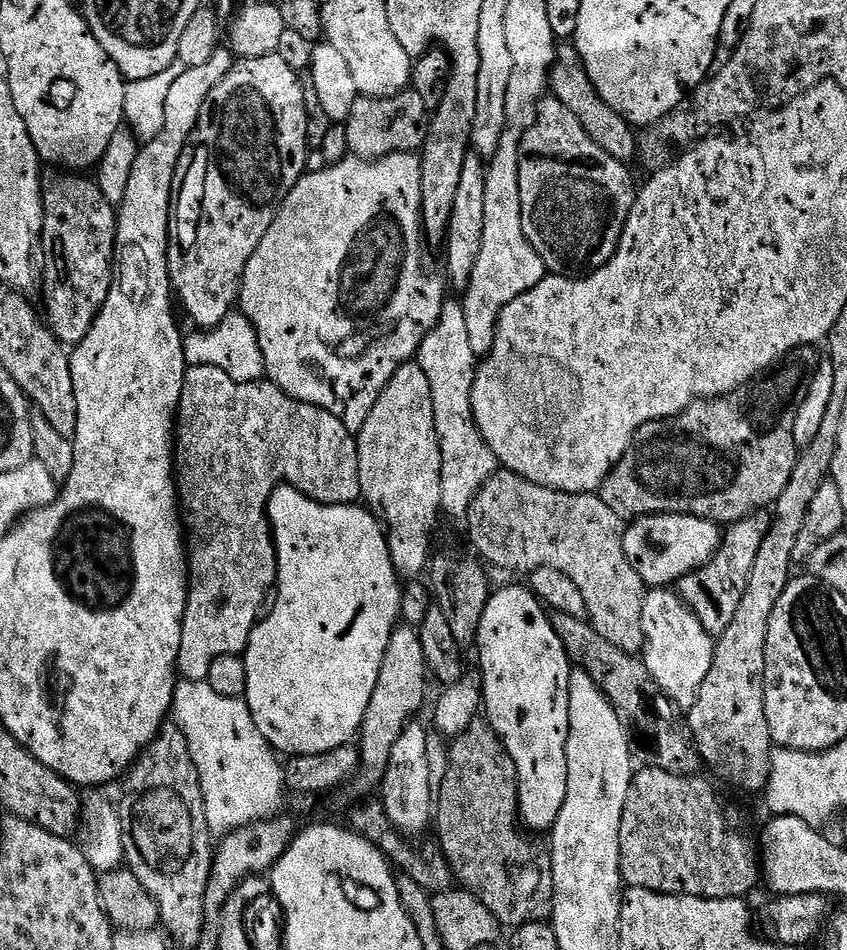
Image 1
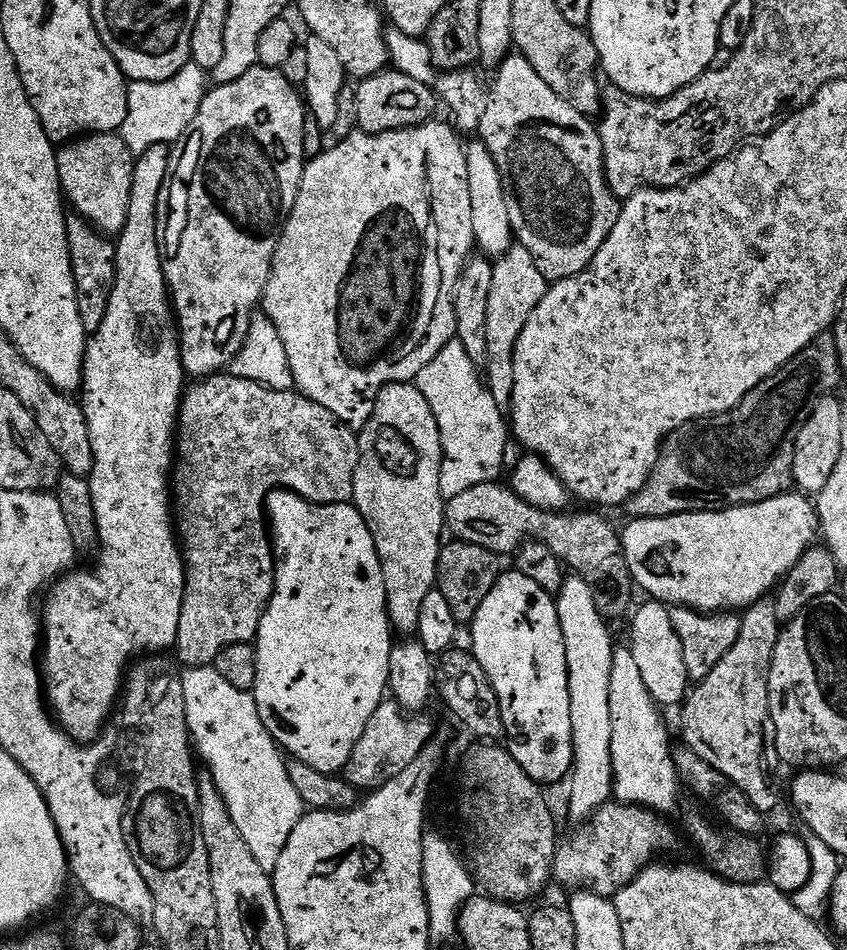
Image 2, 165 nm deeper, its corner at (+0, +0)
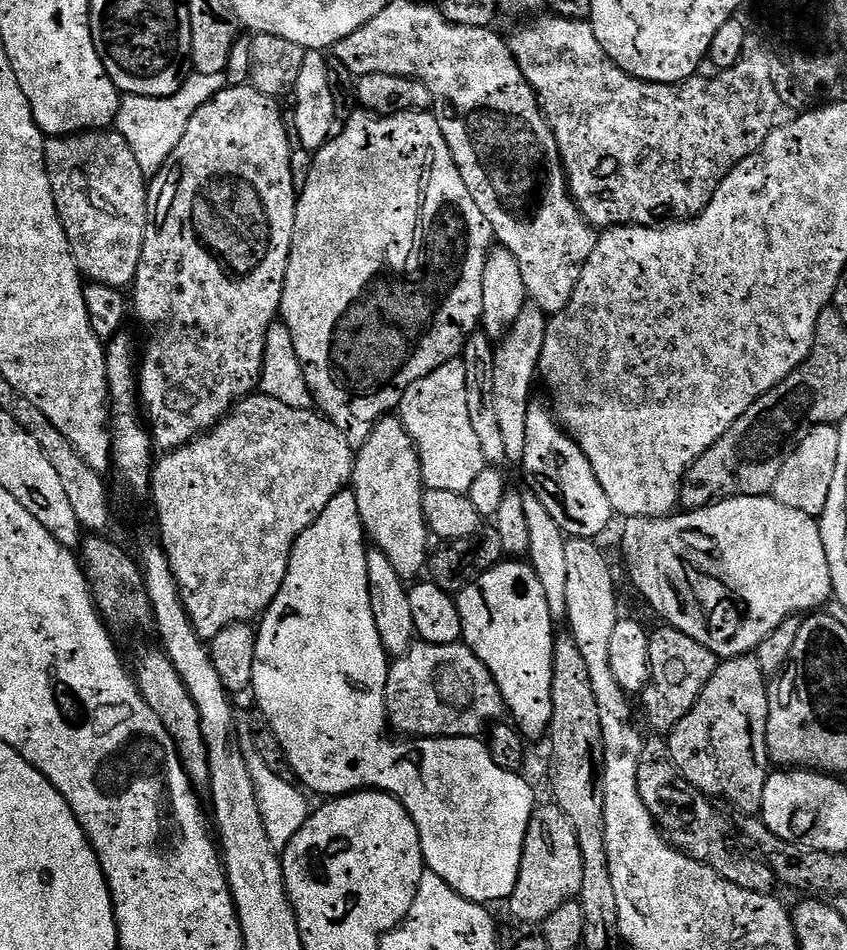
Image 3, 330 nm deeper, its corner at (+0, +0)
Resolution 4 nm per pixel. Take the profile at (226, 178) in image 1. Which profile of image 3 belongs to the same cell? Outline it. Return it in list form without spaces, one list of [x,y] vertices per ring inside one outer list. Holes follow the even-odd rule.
[[[226,86],[218,94],[214,94],[214,98],[210,98],[200,109],[194,114],[194,118],[190,118],[190,126],[186,126],[186,134],[182,134],[182,142],[178,142],[174,154],[170,154],[170,158],[162,166],[162,170],[151,177],[148,186],[148,225],[146,226],[146,242],[142,246],[142,258],[138,262],[138,274],[130,285],[130,293],[132,292],[132,300],[130,296],[130,308],[136,311],[138,319],[144,323],[144,328],[148,331],[148,345],[142,348],[142,359],[138,364],[138,400],[142,405],[143,415],[146,417],[146,427],[152,433],[153,445],[161,453],[173,452],[176,448],[181,448],[184,444],[188,444],[191,440],[195,440],[197,436],[205,433],[208,429],[218,424],[223,416],[227,416],[228,411],[235,406],[237,400],[242,400],[246,396],[253,395],[257,391],[260,383],[260,375],[262,374],[262,366],[264,365],[264,351],[266,350],[266,334],[270,330],[272,324],[277,323],[280,303],[282,302],[282,290],[286,282],[286,270],[288,269],[288,259],[290,258],[290,250],[292,249],[292,239],[294,238],[294,222],[296,221],[296,202],[298,199],[298,180],[292,177],[292,144],[294,148],[294,140],[290,135],[290,128],[284,125],[284,116],[280,113],[280,108],[273,97],[267,96],[259,92],[257,88],[251,86]]]

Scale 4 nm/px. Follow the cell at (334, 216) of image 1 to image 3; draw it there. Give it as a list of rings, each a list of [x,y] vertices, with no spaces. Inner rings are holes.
[[[357,110],[347,117],[345,124],[348,125],[344,129],[341,127],[311,157],[312,169],[309,170],[308,177],[302,180],[278,316],[290,330],[290,338],[294,338],[294,350],[298,350],[298,362],[302,362],[304,377],[308,389],[312,391],[315,407],[329,422],[338,426],[338,430],[342,430],[346,442],[350,442],[353,450],[359,450],[366,438],[370,438],[377,422],[399,409],[405,390],[414,382],[426,378],[426,374],[438,370],[438,366],[457,359],[464,351],[465,342],[481,327],[482,270],[486,270],[486,258],[494,247],[494,233],[490,222],[486,222],[486,214],[478,210],[470,190],[466,190],[466,182],[462,182],[462,174],[458,174],[454,154],[450,154],[450,146],[446,146],[440,124],[431,111],[377,116],[374,112]]]

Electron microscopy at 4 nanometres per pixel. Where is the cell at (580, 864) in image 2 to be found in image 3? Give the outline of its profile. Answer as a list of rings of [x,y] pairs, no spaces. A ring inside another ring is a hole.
[[[555,806],[537,807],[526,830],[518,882],[514,886],[514,894],[506,901],[506,907],[516,919],[513,921],[524,926],[543,925],[544,920],[558,910],[558,906],[579,897],[583,870],[582,850],[570,818],[566,818],[564,811]]]

